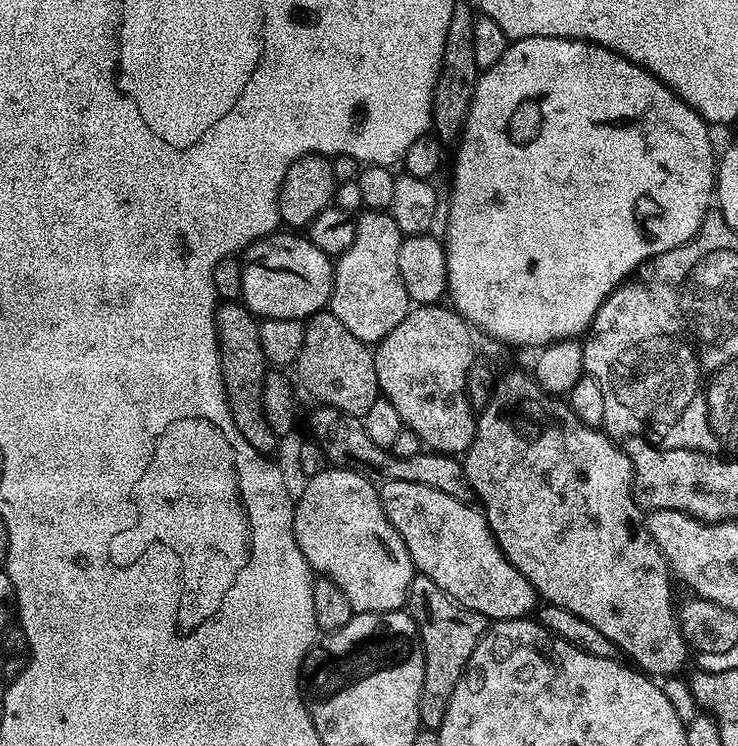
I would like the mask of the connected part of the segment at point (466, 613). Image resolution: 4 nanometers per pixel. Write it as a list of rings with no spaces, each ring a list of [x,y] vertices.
[[[419,574],[413,575],[406,608],[416,624],[416,628],[420,631],[420,641],[424,647],[424,681],[420,691],[420,723],[425,729],[439,730],[446,718],[446,706],[454,694],[454,686],[458,686],[458,682],[464,677],[464,671],[468,669],[470,658],[474,654],[478,642],[488,631],[490,621],[482,614],[462,606],[457,600],[452,600],[442,589],[434,586],[434,582],[430,582],[430,578]]]

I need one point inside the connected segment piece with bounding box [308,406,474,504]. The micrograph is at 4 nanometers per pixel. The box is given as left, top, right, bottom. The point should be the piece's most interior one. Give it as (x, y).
(342, 440)

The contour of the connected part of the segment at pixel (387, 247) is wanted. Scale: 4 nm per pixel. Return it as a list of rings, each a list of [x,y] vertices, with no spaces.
[[[364,210],[359,213],[356,220],[356,233],[350,250],[346,250],[335,261],[332,274],[332,299],[330,310],[354,338],[369,346],[379,344],[410,310],[410,301],[406,294],[406,286],[402,282],[402,274],[398,274],[398,246],[402,239],[400,228],[394,218],[384,210]]]

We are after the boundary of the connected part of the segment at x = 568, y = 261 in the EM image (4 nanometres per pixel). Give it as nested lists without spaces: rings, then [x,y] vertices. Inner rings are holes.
[[[549,36],[511,41],[502,58],[477,75],[468,117],[458,133],[460,145],[456,148],[456,161],[452,164],[448,225],[442,231],[448,267],[447,295],[450,300],[452,296],[451,307],[473,329],[481,328],[486,335],[504,344],[517,344],[520,348],[539,350],[555,340],[583,337],[591,329],[592,319],[598,314],[602,302],[606,302],[608,295],[641,264],[695,237],[714,200],[718,156],[712,153],[712,136],[708,131],[710,128],[706,121],[690,105],[677,98],[668,85],[609,48],[589,44],[586,40]]]

